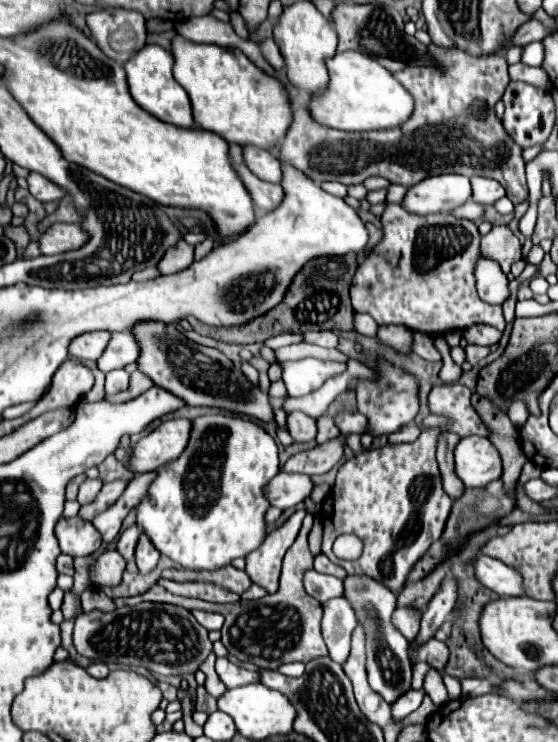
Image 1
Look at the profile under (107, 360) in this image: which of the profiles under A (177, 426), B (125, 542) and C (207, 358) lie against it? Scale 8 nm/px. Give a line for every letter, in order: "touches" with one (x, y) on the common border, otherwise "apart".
A: apart
B: apart
C: touches (138, 345)

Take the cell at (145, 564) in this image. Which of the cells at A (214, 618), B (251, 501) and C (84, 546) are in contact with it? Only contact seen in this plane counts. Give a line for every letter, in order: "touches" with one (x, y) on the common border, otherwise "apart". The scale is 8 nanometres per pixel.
A: apart
B: touches (151, 542)
C: apart

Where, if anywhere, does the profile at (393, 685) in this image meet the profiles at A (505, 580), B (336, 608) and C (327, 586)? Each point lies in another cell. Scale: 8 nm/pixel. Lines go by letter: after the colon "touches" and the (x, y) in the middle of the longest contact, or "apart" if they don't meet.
A: apart
B: touches (353, 609)
C: touches (343, 588)

